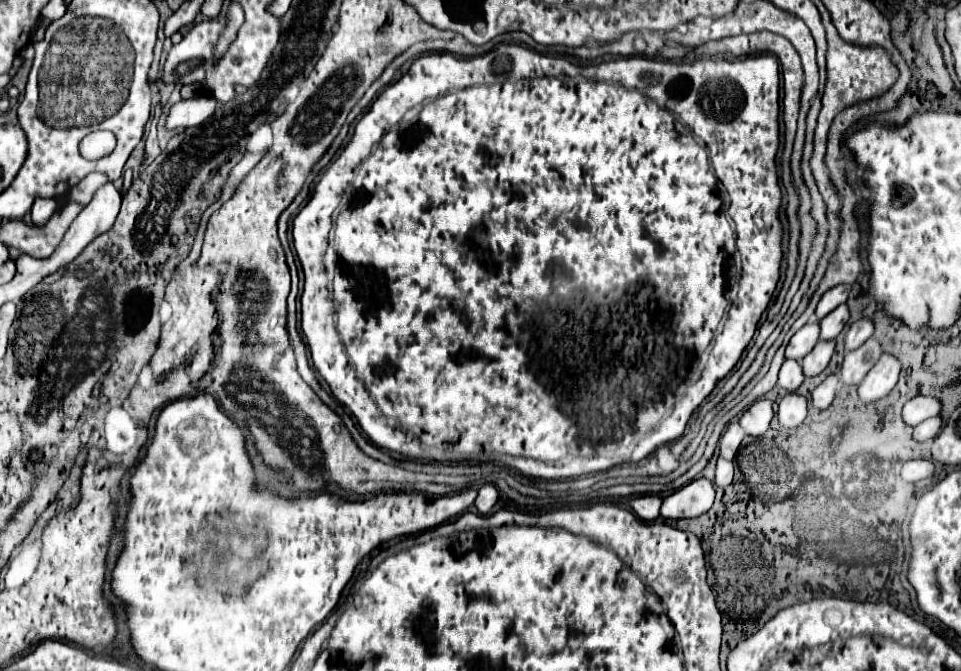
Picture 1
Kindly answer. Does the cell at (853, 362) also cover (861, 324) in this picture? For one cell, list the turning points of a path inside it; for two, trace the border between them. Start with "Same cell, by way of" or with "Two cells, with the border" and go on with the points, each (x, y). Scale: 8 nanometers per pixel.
Two cells, with the border (844, 352), (855, 351), (856, 349), (858, 349), (858, 347), (861, 347), (868, 339), (873, 338)

